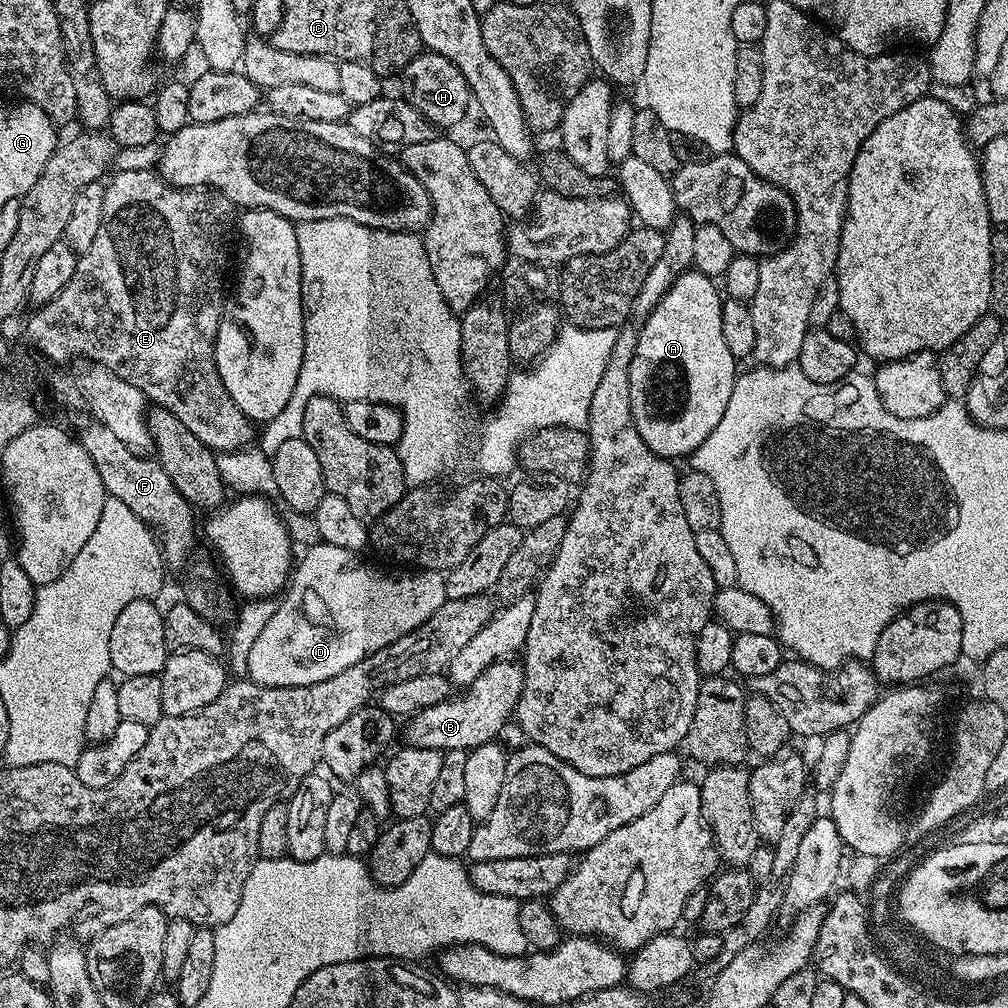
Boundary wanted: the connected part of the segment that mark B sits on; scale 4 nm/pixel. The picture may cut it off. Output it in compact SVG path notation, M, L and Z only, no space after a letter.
M512 658L494 662L482 670L478 678L474 678L467 690L461 692L464 692L461 696L453 695L434 706L426 706L422 711L412 713L405 723L409 724L402 728L403 743L409 748L425 748L442 753L450 750L468 752L483 744L493 743L499 737L496 735L507 726L508 720L510 724L516 703L524 695L524 665Z

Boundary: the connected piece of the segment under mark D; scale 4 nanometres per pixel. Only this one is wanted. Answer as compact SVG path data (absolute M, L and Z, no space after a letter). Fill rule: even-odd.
M325 543L315 545L313 548L303 549L302 555L304 557L301 560L299 557L295 561L294 571L286 585L286 591L279 597L274 618L270 619L270 622L263 627L262 634L255 639L254 646L250 649L246 676L255 684L270 686L271 688L293 688L294 686L310 686L314 682L326 682L326 678L334 678L334 674L342 674L342 670L350 670L350 666L354 666L354 662L362 662L362 658L390 646L398 638L410 634L410 630L422 626L422 622L426 622L426 618L430 618L430 614L434 614L434 610L438 610L438 606L442 606L444 601L448 599L446 586L444 585L446 576L442 572L429 572L427 570L387 572L384 568L375 568L374 565L367 564L362 558L363 555L350 550L342 550L342 546L330 546Z

